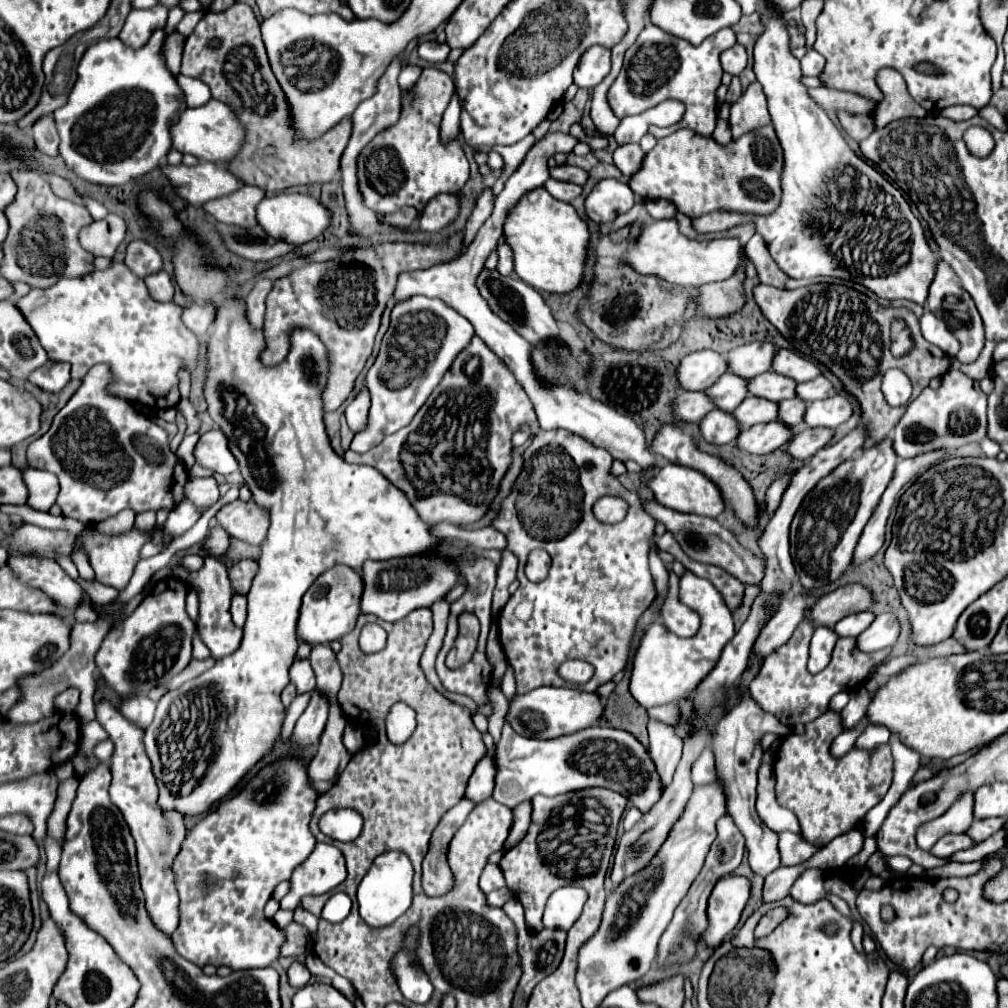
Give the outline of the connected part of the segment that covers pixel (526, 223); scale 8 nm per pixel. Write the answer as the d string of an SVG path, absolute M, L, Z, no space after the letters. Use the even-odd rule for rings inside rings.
M544 187L532 189L508 211L502 231L514 253L514 273L522 281L548 293L568 293L580 285L590 235L570 203L558 203Z

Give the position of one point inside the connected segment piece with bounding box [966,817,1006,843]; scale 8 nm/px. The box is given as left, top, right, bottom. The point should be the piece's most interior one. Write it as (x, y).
(982, 829)

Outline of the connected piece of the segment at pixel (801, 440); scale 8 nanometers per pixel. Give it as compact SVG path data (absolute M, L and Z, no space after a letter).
M802 427L798 429L790 443L786 445L786 453L794 459L806 461L810 459L818 449L826 447L828 441L832 437L832 429L810 429L810 427Z

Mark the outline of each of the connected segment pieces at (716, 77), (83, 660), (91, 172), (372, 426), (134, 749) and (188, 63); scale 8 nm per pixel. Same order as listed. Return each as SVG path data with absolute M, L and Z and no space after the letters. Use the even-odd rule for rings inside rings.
M648 23L644 31L638 35L634 45L626 49L624 55L624 65L608 89L608 105L614 111L618 119L628 117L628 115L640 115L650 107L656 107L664 99L678 99L686 105L686 113L680 123L660 129L650 125L648 131L656 137L662 139L682 127L692 129L700 135L712 135L716 127L716 89L722 79L722 67L720 67L720 53L736 45L736 35L730 27L720 29L718 33L710 35L704 39L700 45L692 45L684 39L678 39L660 27L654 27ZM630 81L642 81L642 95L632 93L632 83Z
M100 617L96 623L74 621L72 631L70 631L70 649L66 651L66 655L62 659L58 659L58 663L54 663L52 669L46 669L46 671L32 675L30 679L22 679L22 683L18 683L22 689L22 699L6 713L4 719L14 725L38 723L54 713L54 695L58 695L60 691L64 691L68 687L76 687L76 689L80 689L80 703L78 703L80 725L90 723L94 719L94 691L96 691L96 687L94 687L94 671L96 671L94 655L102 643L102 639L110 631L110 623L112 621L108 617Z
M154 31L140 49L130 49L114 37L98 41L84 51L76 69L78 79L70 91L68 103L54 111L60 133L60 155L78 177L90 183L124 185L152 171L170 151L170 123L178 119L180 109L186 105L180 107L182 91L162 61L162 45L164 31Z
M410 297L402 303L396 303L390 315L390 329L382 339L380 353L376 363L366 375L366 387L370 391L372 407L368 415L368 427L354 435L350 445L356 453L366 453L376 447L386 435L396 433L406 427L410 419L418 413L430 391L440 383L444 373L450 367L450 361L456 359L458 351L470 343L474 327L452 307L440 299L430 297Z
M100 699L96 703L96 721L106 729L108 737L114 743L114 755L110 759L110 771L112 771L110 797L112 803L118 805L118 809L122 811L132 831L132 837L136 839L140 885L146 897L146 909L150 911L150 917L154 919L158 929L166 931L166 935L172 935L178 927L178 903L180 903L174 887L172 863L180 851L182 841L186 839L184 819L170 821L170 817L166 817L166 813L158 805L156 777L152 773L152 765L142 743L144 731L136 723L128 721L122 715L122 711L108 699Z
M234 3L220 13L206 13L186 39L180 73L206 83L212 99L232 107L236 117L242 121L246 129L242 151L238 151L226 165L244 185L254 185L266 193L274 193L294 185L330 183L334 179L334 173L340 169L342 151L350 139L352 119L344 119L338 127L332 127L314 143L294 143L286 99L274 79L274 73L270 71L260 35L260 23L250 5ZM210 39L220 39L222 45L212 49L208 47Z

